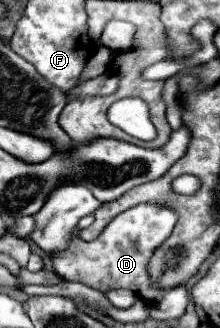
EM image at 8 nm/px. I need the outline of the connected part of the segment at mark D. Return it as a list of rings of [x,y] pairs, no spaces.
[[[140,204],[140,206],[134,206],[134,208],[118,214],[104,228],[104,232],[92,242],[80,240],[78,230],[74,230],[74,240],[72,240],[70,248],[64,252],[56,252],[50,258],[54,262],[56,272],[64,280],[82,282],[100,292],[126,288],[126,290],[132,290],[134,294],[138,294],[142,300],[148,300],[150,304],[154,304],[162,298],[162,292],[156,290],[150,282],[148,262],[154,254],[152,250],[156,250],[156,246],[160,246],[168,238],[174,224],[176,224],[176,214],[172,214],[172,210],[168,210],[166,206]]]

